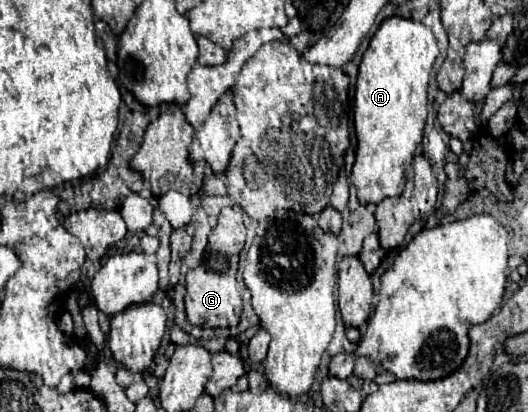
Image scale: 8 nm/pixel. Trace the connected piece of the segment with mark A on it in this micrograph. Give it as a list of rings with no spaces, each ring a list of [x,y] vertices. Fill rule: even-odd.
[[[389,17],[373,35],[369,49],[359,63],[355,91],[355,133],[357,149],[351,181],[361,205],[379,203],[387,195],[399,197],[405,189],[405,161],[419,153],[427,119],[427,81],[439,55],[437,41],[423,23],[403,17]]]

